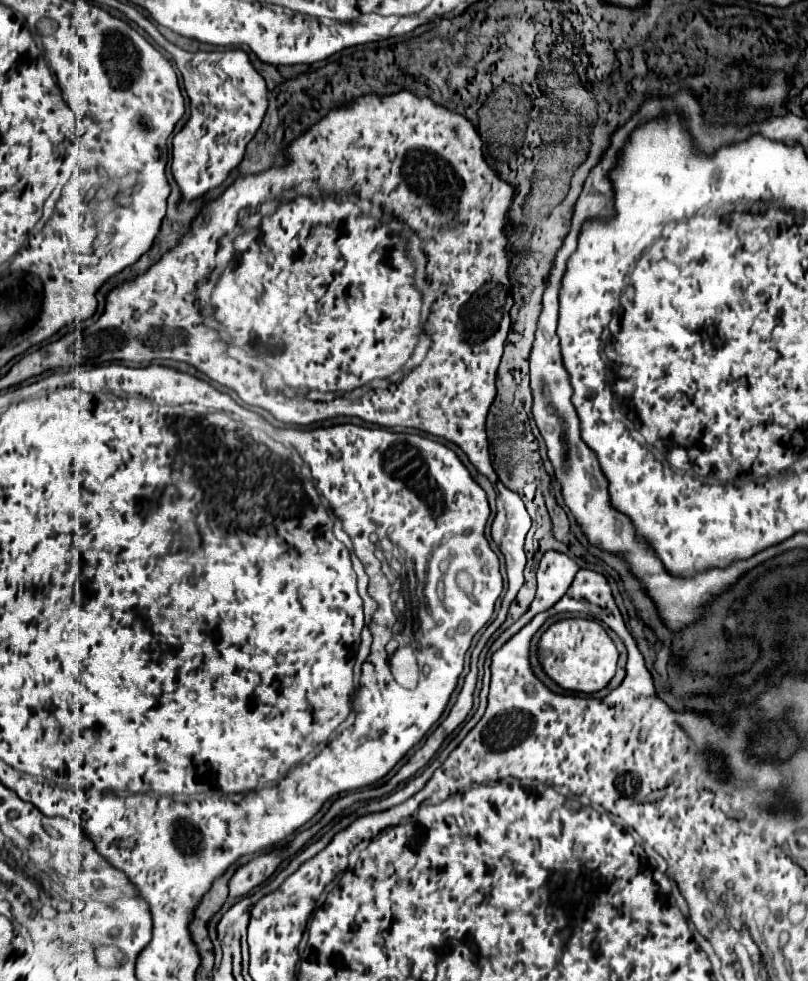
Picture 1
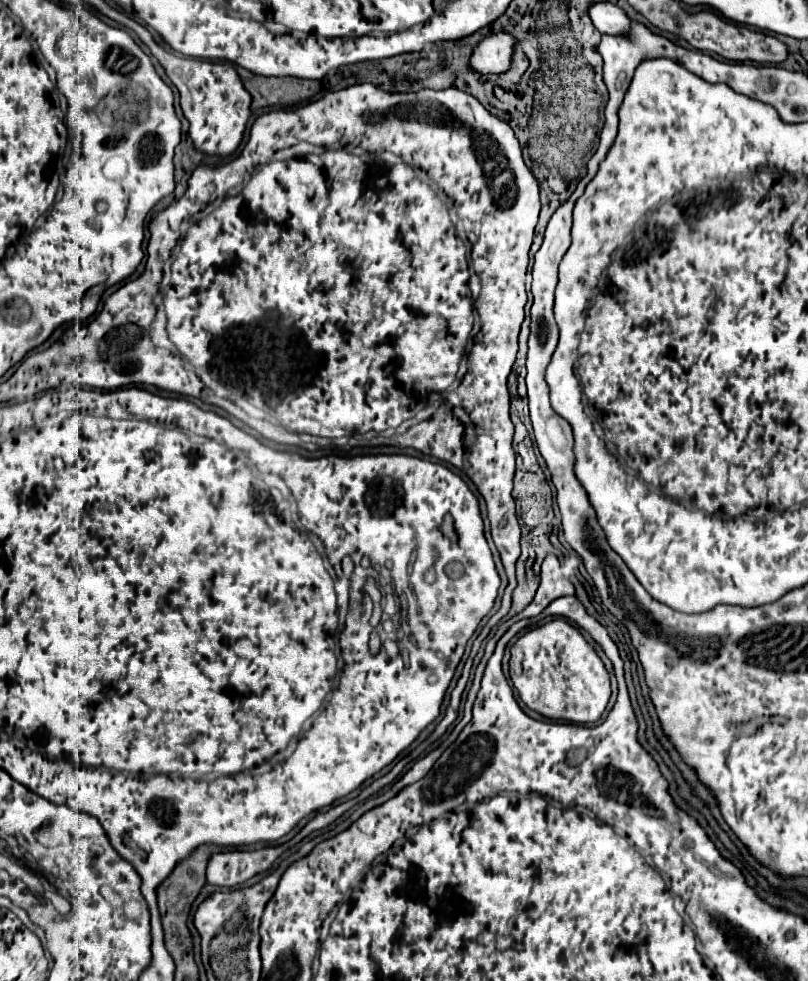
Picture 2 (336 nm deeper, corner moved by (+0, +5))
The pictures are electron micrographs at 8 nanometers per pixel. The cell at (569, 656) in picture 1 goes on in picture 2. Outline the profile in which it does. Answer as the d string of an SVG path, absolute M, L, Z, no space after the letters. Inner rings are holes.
M554 619L554 621L550 621L550 623L542 625L542 627L534 627L534 629L526 631L526 633L516 641L516 647L520 647L522 655L520 655L520 661L514 661L514 657L512 657L512 663L518 663L518 671L516 671L516 673L512 671L512 677L510 677L510 679L512 679L512 685L516 687L520 699L522 699L532 711L536 711L536 713L540 713L540 715L544 715L544 717L548 717L548 719L570 721L570 723L576 723L576 725L594 723L594 721L598 721L598 719L602 717L602 713L604 713L604 709L606 709L606 705L608 705L608 699L610 699L610 675L608 675L608 671L604 669L604 663L600 661L600 657L596 655L596 651L592 649L592 645L586 643L586 639L580 635L580 631L578 631L576 627L572 627L570 623L566 623L566 621L562 621L562 619Z

